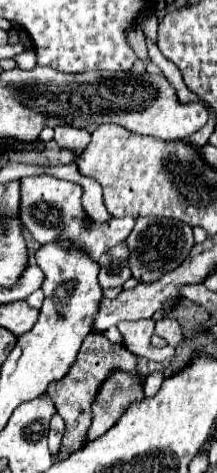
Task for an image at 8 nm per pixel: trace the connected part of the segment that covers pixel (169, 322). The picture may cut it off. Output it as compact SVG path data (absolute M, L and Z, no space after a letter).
M165 317L155 323L155 333L166 340L168 345L177 347L183 340L181 326L173 317Z

